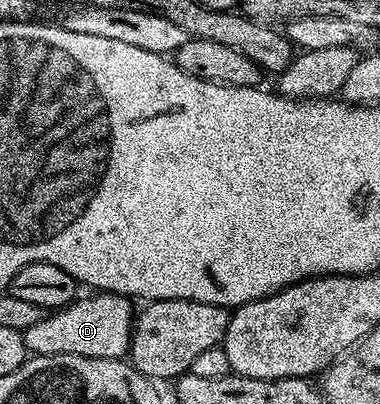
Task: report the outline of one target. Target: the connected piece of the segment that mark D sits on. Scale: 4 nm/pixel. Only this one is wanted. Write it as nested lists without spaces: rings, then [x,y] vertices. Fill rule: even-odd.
[[[99,292],[86,294],[83,298],[75,298],[65,308],[51,311],[36,326],[28,326],[28,330],[22,333],[26,343],[27,353],[36,356],[51,356],[52,354],[80,354],[88,358],[108,358],[109,360],[121,360],[129,353],[130,336],[134,332],[136,308],[133,308],[131,297],[118,296],[114,292]]]

